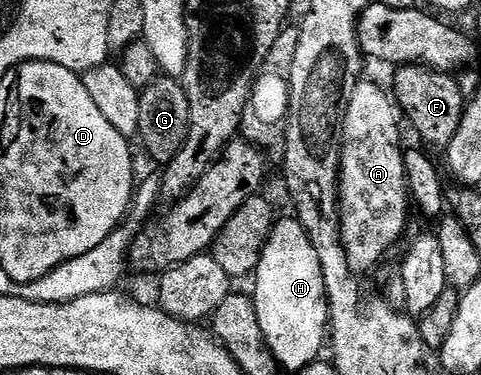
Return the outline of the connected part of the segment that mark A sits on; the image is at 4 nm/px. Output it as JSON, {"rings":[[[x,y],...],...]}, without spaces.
{"rings":[[[360,80],[353,88],[351,103],[345,111],[343,128],[343,151],[339,165],[339,238],[343,242],[349,268],[356,275],[363,276],[387,254],[387,249],[398,240],[407,226],[409,191],[403,156],[404,147],[399,147],[399,130],[395,127],[397,106],[392,95],[368,80]]]}

